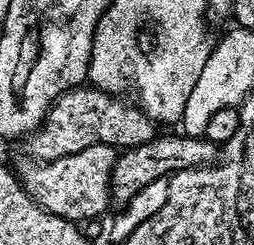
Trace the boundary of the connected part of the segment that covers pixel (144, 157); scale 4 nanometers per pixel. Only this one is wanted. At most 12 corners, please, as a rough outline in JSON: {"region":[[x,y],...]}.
{"region":[[157,135],[121,151],[112,171],[117,205],[142,186],[218,160],[203,136]]}

